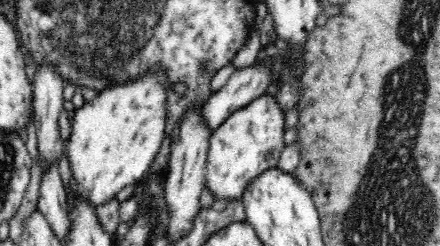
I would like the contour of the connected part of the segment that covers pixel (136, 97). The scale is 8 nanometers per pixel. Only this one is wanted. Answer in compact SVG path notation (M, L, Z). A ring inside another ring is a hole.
M161 70L147 72L127 85L109 86L98 93L81 108L76 108L70 117L71 134L66 141L66 158L71 169L71 185L74 195L85 200L93 208L106 204L128 185L140 184L149 172L163 137L165 137L165 76Z

